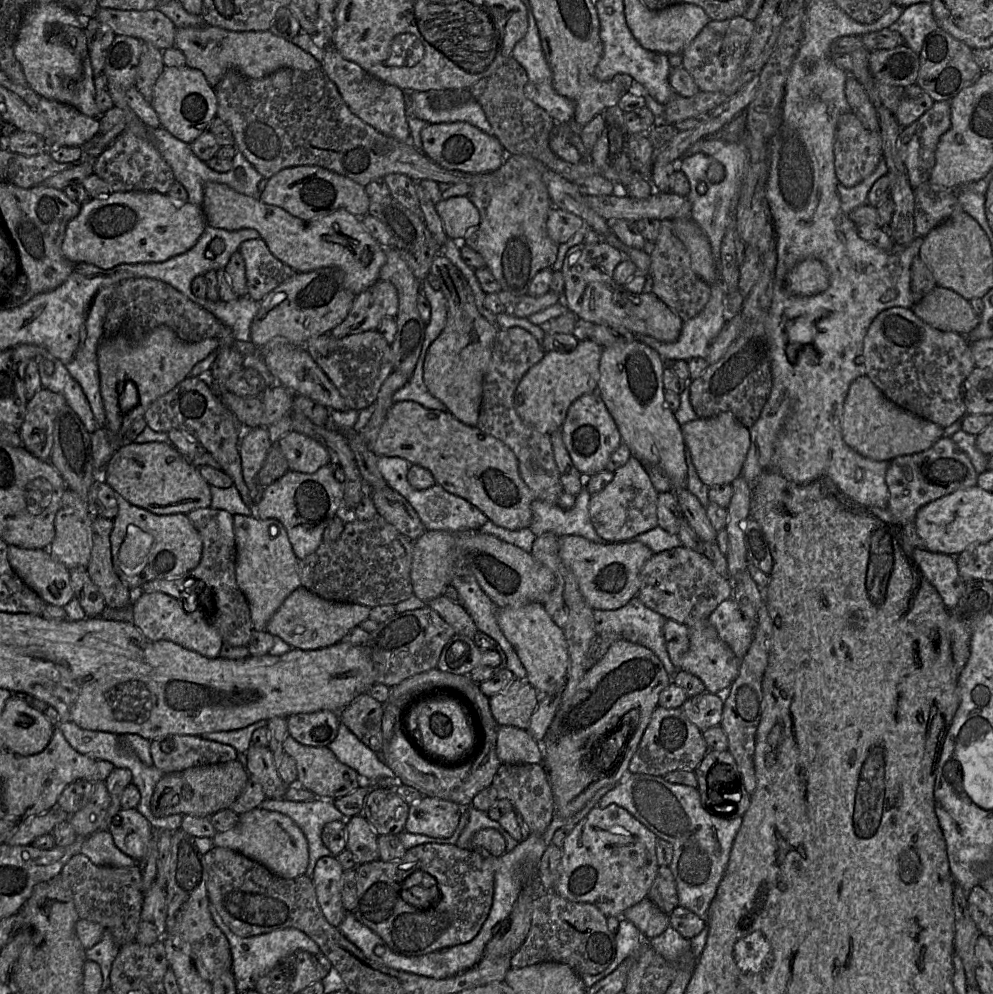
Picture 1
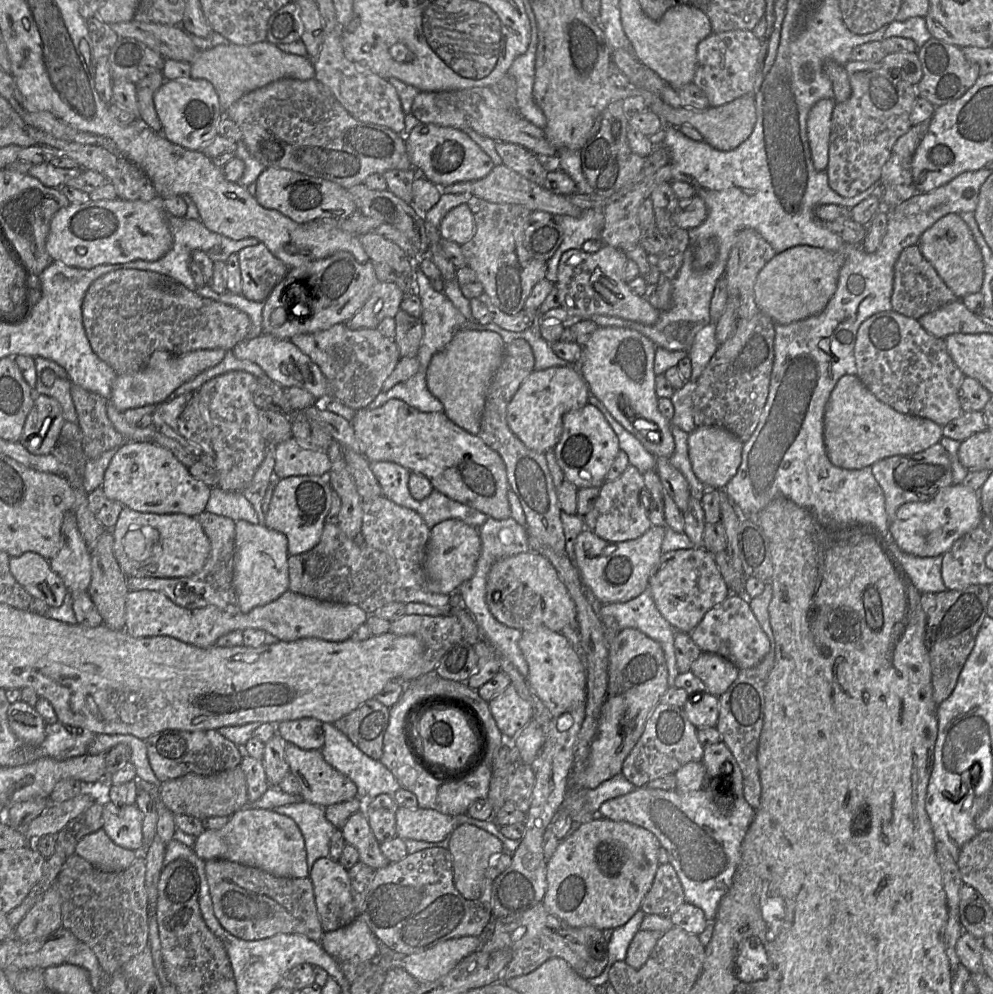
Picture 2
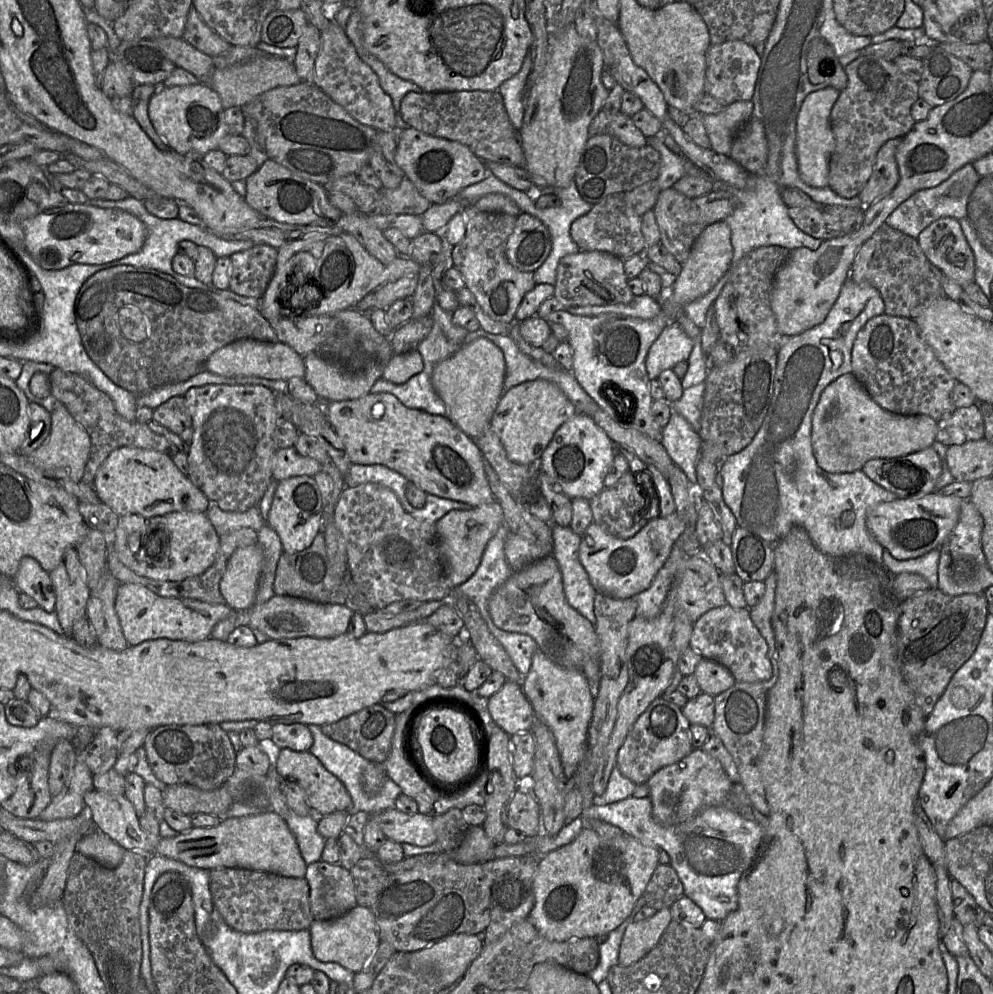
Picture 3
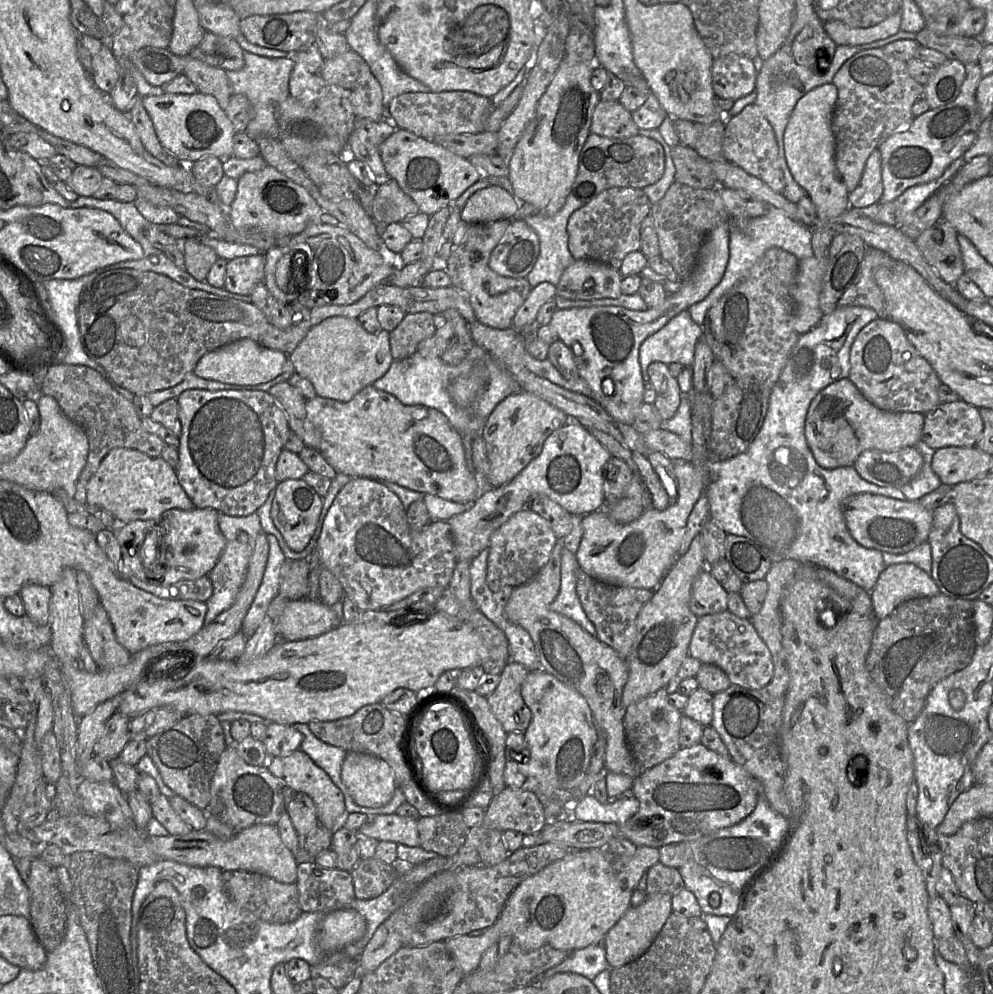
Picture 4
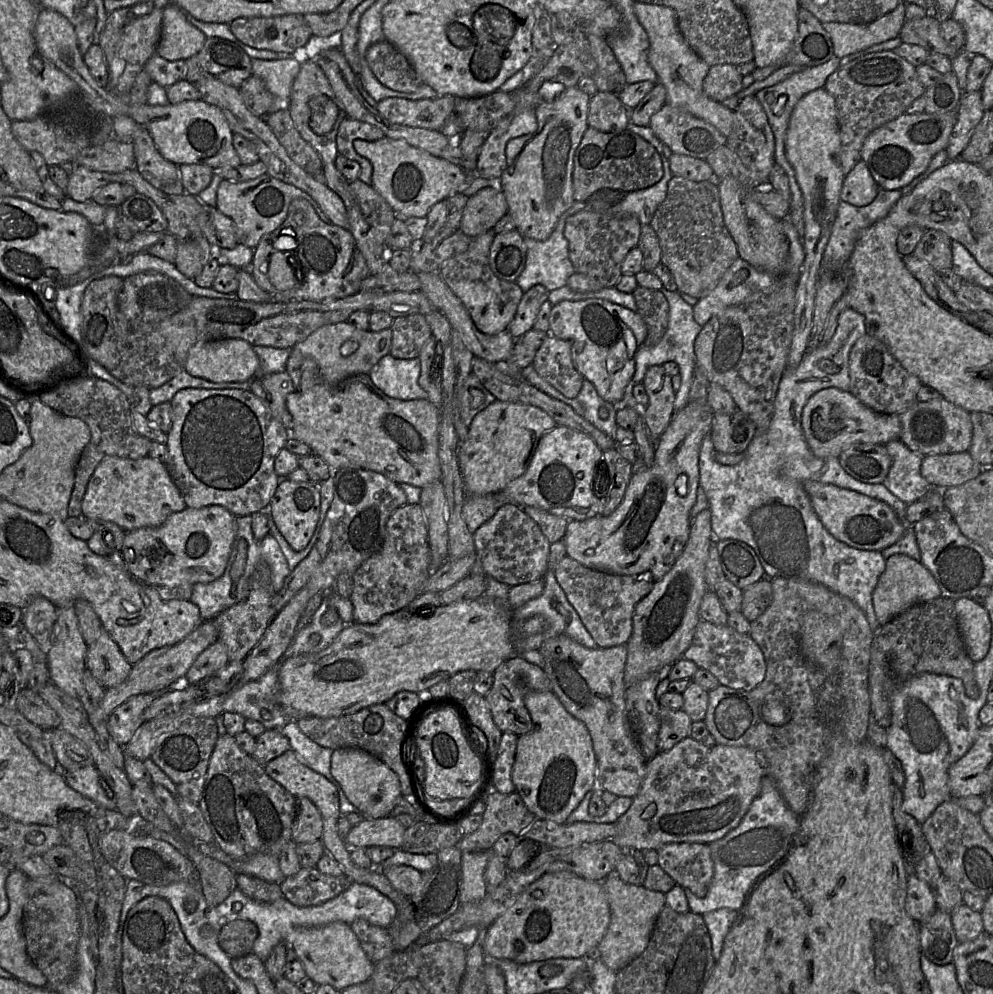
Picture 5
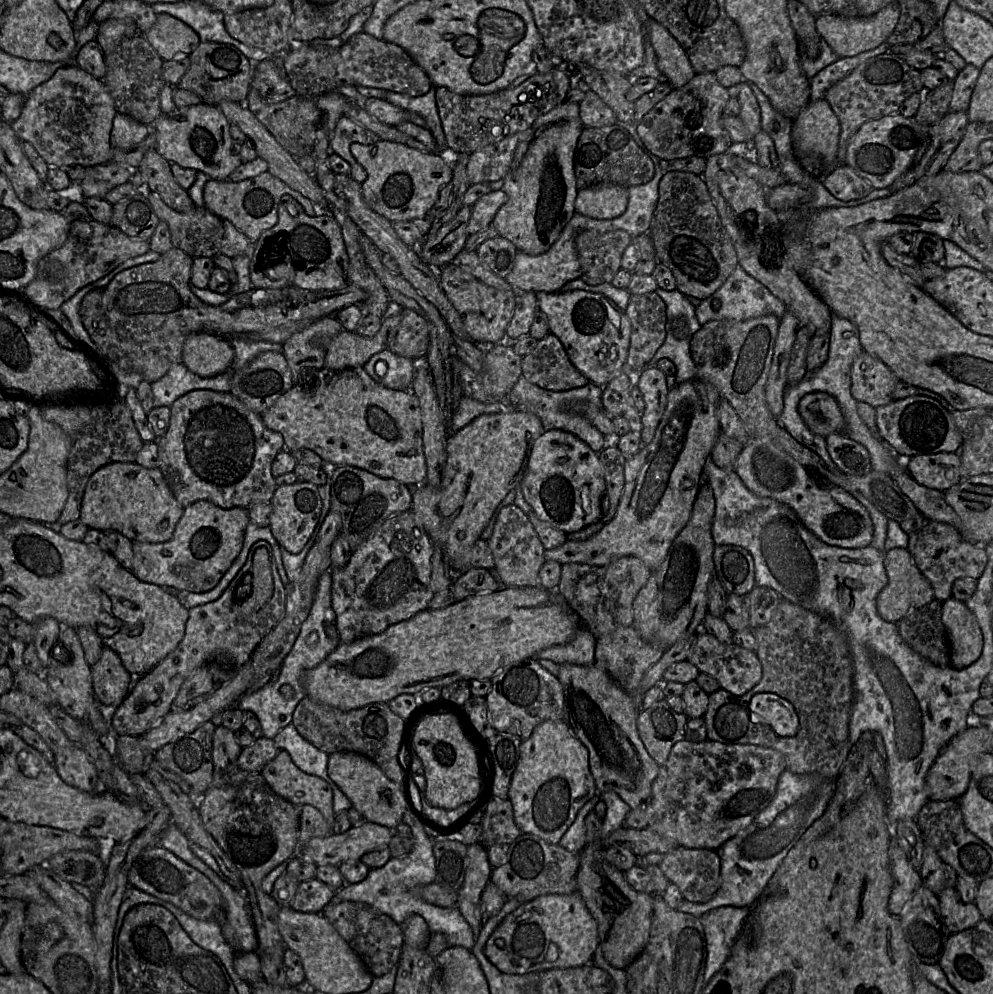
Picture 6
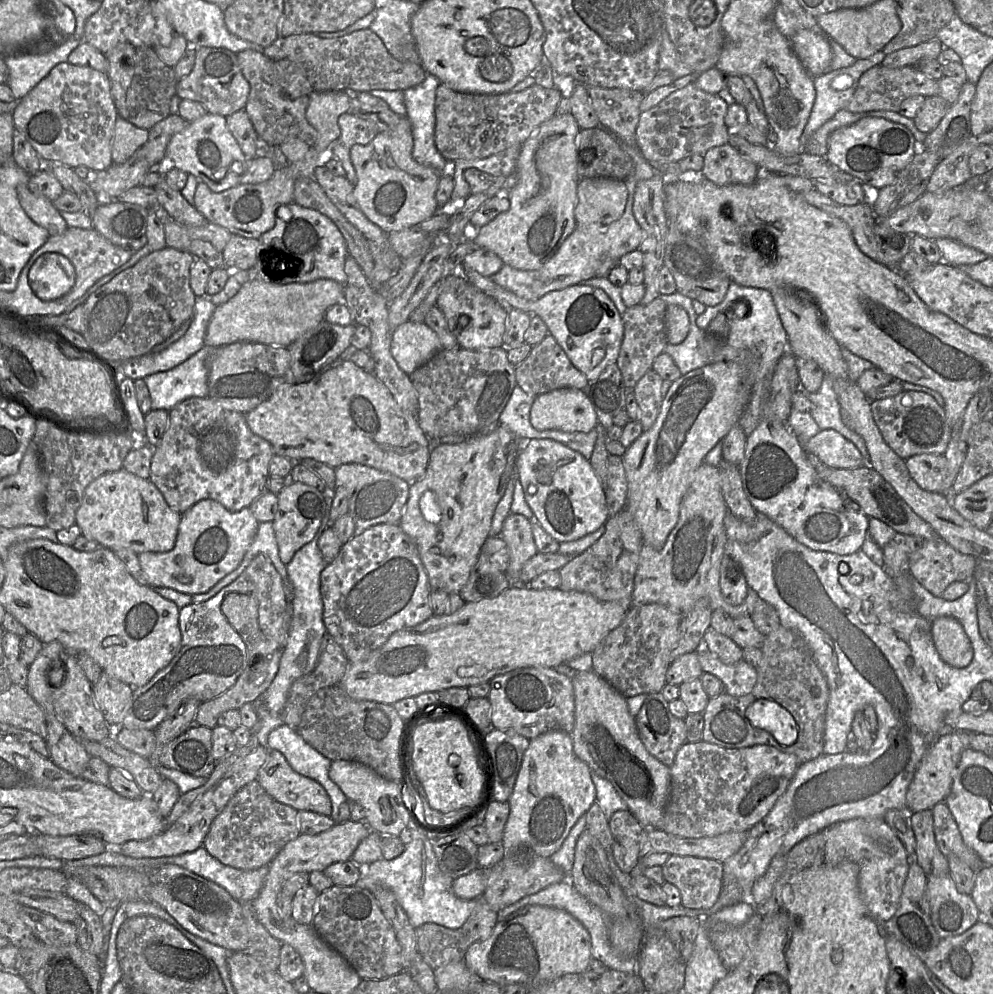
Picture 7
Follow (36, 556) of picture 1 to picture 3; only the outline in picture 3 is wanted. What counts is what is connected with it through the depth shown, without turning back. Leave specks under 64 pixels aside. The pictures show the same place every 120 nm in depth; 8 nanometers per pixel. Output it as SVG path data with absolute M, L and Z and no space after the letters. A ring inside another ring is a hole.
M25 556L20 560L14 585L20 593L33 598L38 607L47 613L55 610L56 596L50 575L34 558Z

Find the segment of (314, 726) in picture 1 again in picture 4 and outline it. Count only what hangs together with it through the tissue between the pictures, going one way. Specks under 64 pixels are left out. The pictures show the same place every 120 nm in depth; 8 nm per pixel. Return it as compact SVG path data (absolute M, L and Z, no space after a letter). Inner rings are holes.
M268 723L262 743L269 756L286 756L300 749L303 735L292 725Z

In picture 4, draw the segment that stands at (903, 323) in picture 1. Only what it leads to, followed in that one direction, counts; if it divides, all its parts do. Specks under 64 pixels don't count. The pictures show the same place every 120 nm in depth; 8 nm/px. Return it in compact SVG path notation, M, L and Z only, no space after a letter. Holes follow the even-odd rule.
M877 318L858 333L850 350L848 378L882 411L925 415L940 404L938 389L942 383L936 372L908 341L903 328L890 320Z

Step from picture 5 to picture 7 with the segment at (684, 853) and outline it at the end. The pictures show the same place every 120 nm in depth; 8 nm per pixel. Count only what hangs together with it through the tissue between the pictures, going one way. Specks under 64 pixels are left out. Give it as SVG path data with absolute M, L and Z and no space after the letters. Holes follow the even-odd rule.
M670 856L662 872L665 881L678 888L686 908L710 909L719 897L724 870L716 860Z

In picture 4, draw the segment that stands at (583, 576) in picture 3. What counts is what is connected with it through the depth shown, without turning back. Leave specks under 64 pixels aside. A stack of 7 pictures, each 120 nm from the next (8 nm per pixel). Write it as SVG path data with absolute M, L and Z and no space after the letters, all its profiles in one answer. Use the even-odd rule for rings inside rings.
M564 546L561 550L561 581L557 597L550 609L579 624L585 631L596 637L596 629L585 614L576 592L576 571L579 563L575 556Z

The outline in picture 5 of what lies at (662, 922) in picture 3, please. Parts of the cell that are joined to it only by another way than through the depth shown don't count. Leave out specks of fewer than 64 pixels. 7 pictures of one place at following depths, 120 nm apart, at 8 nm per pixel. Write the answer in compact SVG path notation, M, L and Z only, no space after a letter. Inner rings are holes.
M616 872L608 875L602 882L611 917L608 929L598 945L600 959L607 967L619 972L647 948L657 917L666 905L666 899L661 891L626 883Z

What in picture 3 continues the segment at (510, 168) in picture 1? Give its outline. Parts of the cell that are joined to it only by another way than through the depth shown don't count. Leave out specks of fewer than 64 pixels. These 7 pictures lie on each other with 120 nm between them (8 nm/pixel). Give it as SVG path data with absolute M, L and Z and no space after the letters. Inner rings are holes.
M473 204L467 205L462 211L466 218L466 232L463 240L453 247L452 266L460 271L465 287L473 293L486 315L495 321L512 325L524 296L536 285L533 272L516 269L506 258L507 239L513 232L517 216L480 211Z

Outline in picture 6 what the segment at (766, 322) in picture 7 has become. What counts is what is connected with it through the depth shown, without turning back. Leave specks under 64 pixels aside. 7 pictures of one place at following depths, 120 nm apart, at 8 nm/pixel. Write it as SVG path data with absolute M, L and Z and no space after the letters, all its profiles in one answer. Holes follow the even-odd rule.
M738 265L724 284L710 297L701 301L696 307L696 318L700 325L712 320L743 321L765 315L775 315L780 320L786 312L783 302L773 295L770 290L750 276Z

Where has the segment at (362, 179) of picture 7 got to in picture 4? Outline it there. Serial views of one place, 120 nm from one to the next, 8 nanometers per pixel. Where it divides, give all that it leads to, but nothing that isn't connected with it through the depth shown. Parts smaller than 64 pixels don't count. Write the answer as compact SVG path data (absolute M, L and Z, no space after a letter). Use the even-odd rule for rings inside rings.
M397 129L382 142L379 153L390 179L412 198L419 212L429 216L443 207L451 207L469 186L481 178L481 173L468 159L405 129Z

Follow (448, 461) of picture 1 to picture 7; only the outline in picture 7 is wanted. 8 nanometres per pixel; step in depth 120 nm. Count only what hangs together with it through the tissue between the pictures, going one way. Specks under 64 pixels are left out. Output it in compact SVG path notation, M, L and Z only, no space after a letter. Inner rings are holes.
M342 358L323 366L308 381L278 388L267 400L246 413L245 418L250 430L270 443L274 455L294 462L311 458L333 469L343 464L361 464L390 473L408 483L424 476L433 448L419 427L417 415L404 411L373 373Z

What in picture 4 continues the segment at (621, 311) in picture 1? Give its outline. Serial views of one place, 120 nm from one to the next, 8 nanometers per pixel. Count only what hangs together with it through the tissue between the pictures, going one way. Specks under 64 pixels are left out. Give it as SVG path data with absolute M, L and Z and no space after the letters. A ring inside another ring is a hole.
M574 260L562 273L556 295L569 300L618 298L622 274L612 266L590 260Z

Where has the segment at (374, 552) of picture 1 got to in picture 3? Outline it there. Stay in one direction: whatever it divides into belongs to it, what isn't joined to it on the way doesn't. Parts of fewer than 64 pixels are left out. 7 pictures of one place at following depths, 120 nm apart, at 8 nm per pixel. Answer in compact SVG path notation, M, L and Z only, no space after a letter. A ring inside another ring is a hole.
M321 531L308 548L297 553L281 555L276 569L274 594L297 597L317 603L340 604L363 616L374 611L359 586L351 579L350 574L347 572L341 576L333 570L326 553L324 533Z

